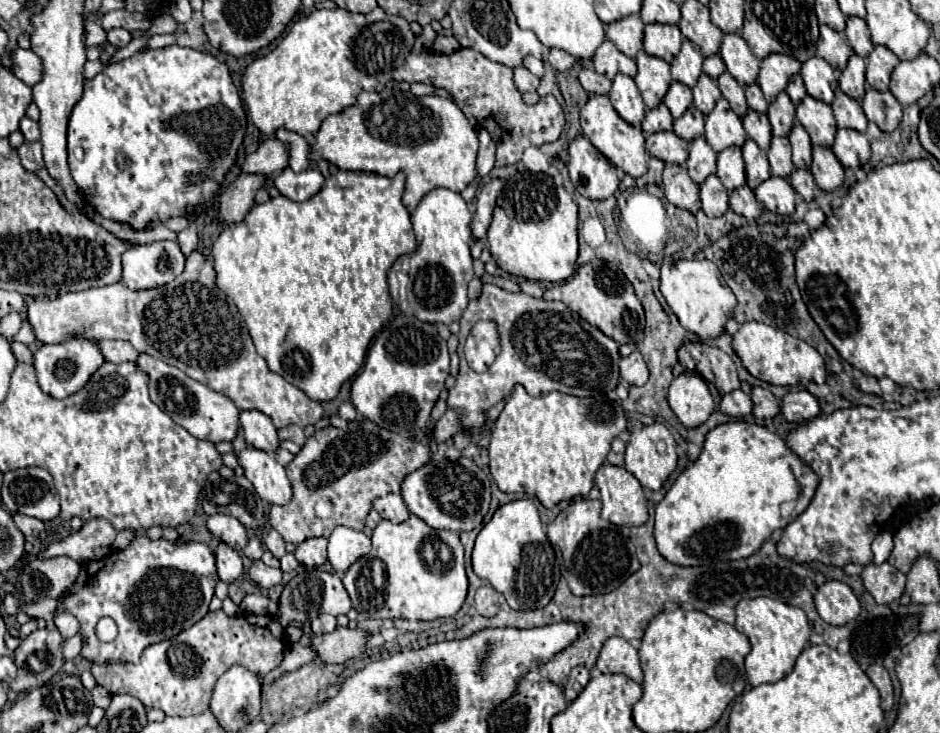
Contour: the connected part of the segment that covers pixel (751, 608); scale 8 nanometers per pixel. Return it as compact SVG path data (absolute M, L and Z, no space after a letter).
M751 598L751 600L741 600L735 606L737 622L735 628L745 634L751 642L751 652L745 658L745 672L747 680L751 686L759 686L765 682L777 682L783 676L787 676L801 650L809 642L811 636L811 626L801 608L787 606L781 600L773 598Z

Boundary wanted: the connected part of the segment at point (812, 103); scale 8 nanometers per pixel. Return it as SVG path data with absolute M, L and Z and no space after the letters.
M805 96L797 106L797 122L807 130L811 142L821 148L831 148L837 132L833 110L829 104Z

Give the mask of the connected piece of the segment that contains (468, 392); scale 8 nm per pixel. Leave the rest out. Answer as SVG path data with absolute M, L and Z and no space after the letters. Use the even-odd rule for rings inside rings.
M483 284L481 294L469 302L459 324L461 332L457 354L461 358L461 366L457 384L449 390L447 408L461 410L459 422L469 432L485 426L487 410L511 394L515 384L525 386L525 390L533 396L553 390L571 396L599 396L615 390L619 384L621 356L617 342L605 336L599 328L585 322L563 302L547 302L543 298L531 298L523 292L507 292L495 284ZM477 320L495 320L501 336L501 354L483 374L473 372L463 356L465 338Z

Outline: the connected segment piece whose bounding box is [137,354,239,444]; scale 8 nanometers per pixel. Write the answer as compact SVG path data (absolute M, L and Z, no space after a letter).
M139 354L137 366L149 376L149 396L151 400L163 408L179 426L183 426L187 432L191 432L199 440L209 440L213 444L227 440L231 442L239 430L239 410L237 406L223 394L211 390L207 384L201 384L193 378L189 378L179 368L173 368L165 364L163 360L157 360L149 354Z

